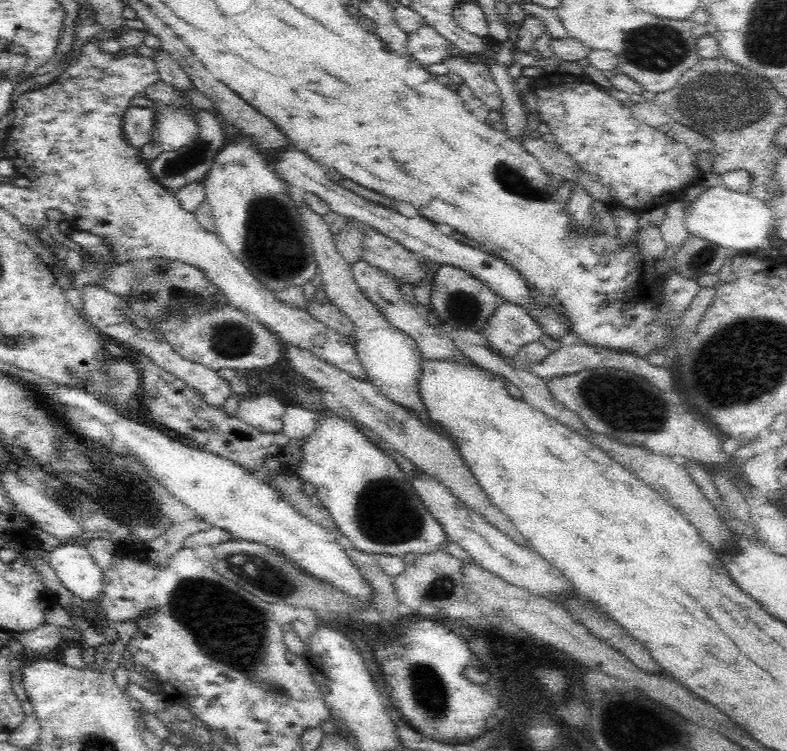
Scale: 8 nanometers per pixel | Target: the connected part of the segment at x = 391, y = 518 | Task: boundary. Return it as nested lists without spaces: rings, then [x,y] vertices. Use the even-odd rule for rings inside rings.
[[[314,411],[318,414],[318,426],[304,439],[296,476],[315,486],[314,496],[331,514],[337,530],[358,550],[373,555],[401,557],[408,552],[443,551],[450,540],[415,493],[411,479],[404,478],[395,460],[366,439],[353,417],[337,413],[328,416],[326,411]]]

